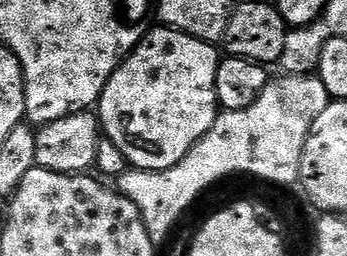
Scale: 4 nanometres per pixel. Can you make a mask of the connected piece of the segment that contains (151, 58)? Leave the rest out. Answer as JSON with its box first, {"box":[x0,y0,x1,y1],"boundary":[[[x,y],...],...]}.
{"box":[96,26,220,170],"boundary":[[[154,26],[122,61],[108,86],[104,86],[96,115],[105,139],[120,146],[120,154],[126,156],[127,165],[144,170],[168,170],[168,166],[176,166],[176,162],[212,130],[220,111],[216,98],[216,70],[220,59],[217,51],[211,41],[189,36],[177,28]]]}

